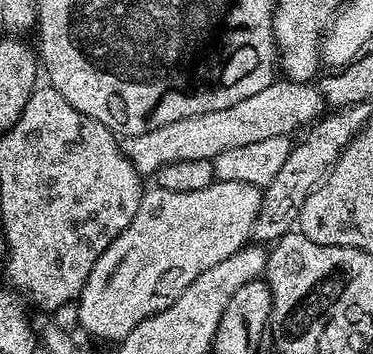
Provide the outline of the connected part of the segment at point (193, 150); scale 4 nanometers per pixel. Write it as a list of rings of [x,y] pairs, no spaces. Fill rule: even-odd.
[[[288,78],[274,79],[273,84],[267,86],[267,90],[259,90],[259,94],[251,94],[251,98],[243,98],[243,102],[235,102],[235,106],[227,106],[227,110],[211,110],[207,114],[184,116],[175,122],[167,122],[155,130],[147,130],[138,136],[128,137],[123,144],[125,157],[133,163],[137,172],[155,174],[162,164],[191,158],[212,161],[219,154],[223,154],[223,150],[235,150],[235,146],[248,146],[251,142],[263,142],[263,138],[275,140],[288,137],[293,134],[289,132],[295,131],[296,128],[303,127],[304,129],[318,119],[319,92],[316,87],[312,88],[313,86],[309,82],[296,84],[294,80]]]

